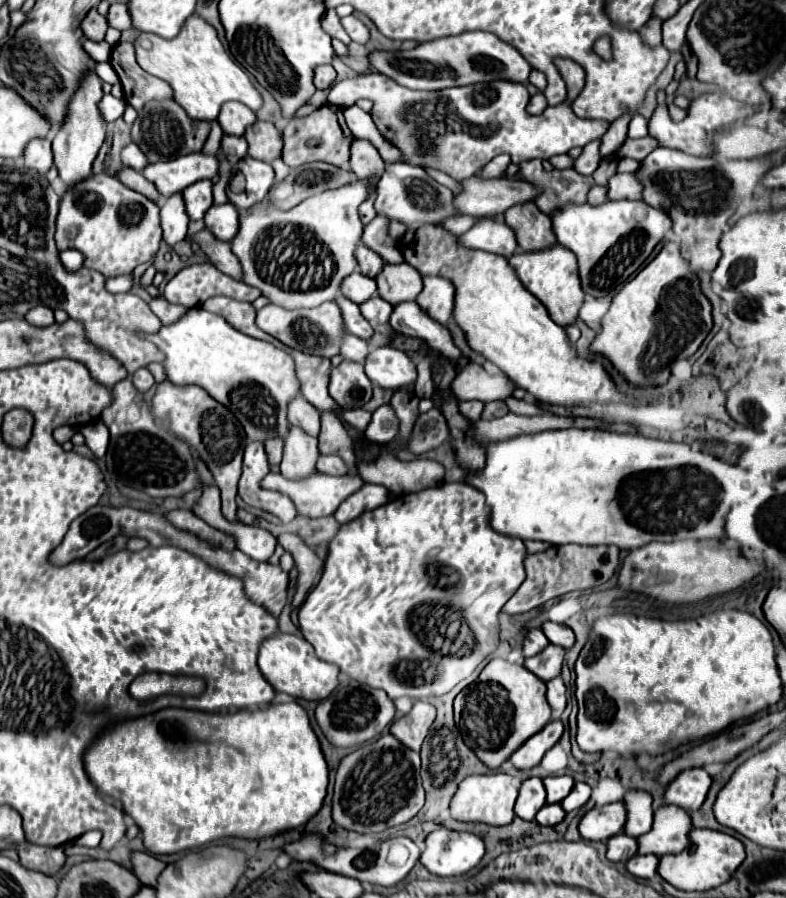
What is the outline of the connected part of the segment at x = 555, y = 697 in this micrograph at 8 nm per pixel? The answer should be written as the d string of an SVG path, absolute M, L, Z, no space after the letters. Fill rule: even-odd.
M559 676L547 682L547 700L549 700L551 708L553 708L551 720L559 720L563 710L565 710L565 700L567 700L565 698L565 684L563 684L563 680Z

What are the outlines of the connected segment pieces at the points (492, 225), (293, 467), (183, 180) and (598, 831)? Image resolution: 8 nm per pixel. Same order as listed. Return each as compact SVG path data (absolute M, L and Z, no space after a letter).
M481 220L469 232L459 236L459 242L467 248L479 248L503 258L517 252L517 238L503 220Z
M291 426L285 438L285 452L281 460L281 474L289 480L299 480L317 472L317 438L311 438L301 428Z
M195 152L177 160L149 164L143 170L143 176L157 186L161 198L165 200L197 180L217 176L217 156L205 156L205 152Z
M611 802L601 808L593 808L581 818L579 834L583 836L583 840L605 842L623 830L625 818L627 818L627 812L621 802Z

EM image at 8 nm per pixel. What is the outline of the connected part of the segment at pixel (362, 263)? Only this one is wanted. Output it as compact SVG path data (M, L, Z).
M359 244L355 254L357 254L357 264L359 264L359 270L363 276L375 278L377 272L383 268L383 258L379 254L375 254L371 248L367 248L365 244Z

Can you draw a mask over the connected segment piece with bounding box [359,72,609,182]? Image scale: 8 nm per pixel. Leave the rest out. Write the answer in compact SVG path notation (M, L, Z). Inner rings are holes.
M379 72L369 76L359 78L359 92L371 98L373 122L381 136L401 150L401 162L441 170L457 182L475 176L499 154L509 154L513 164L533 158L547 160L555 154L567 154L575 146L583 148L609 128L609 122L583 120L573 110L569 110L569 116L531 116L525 110L529 102L527 88L505 80L421 92L409 90Z

